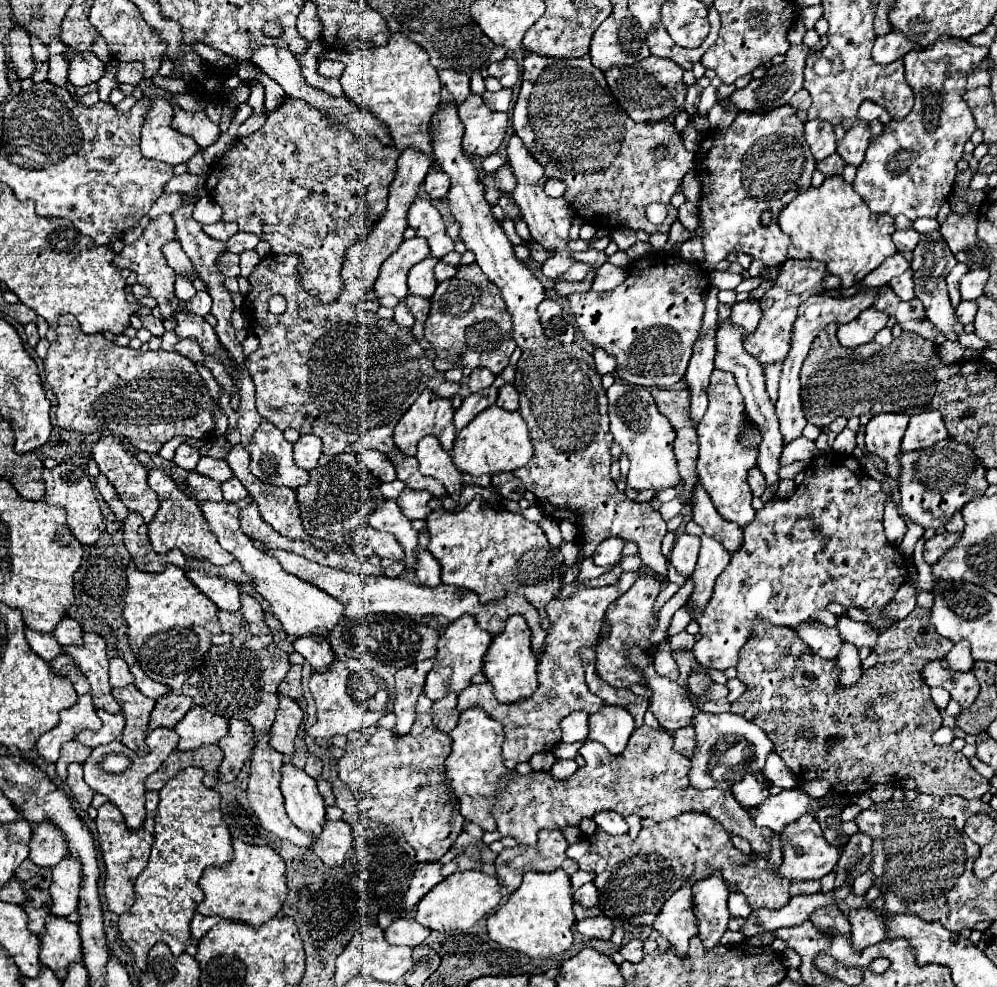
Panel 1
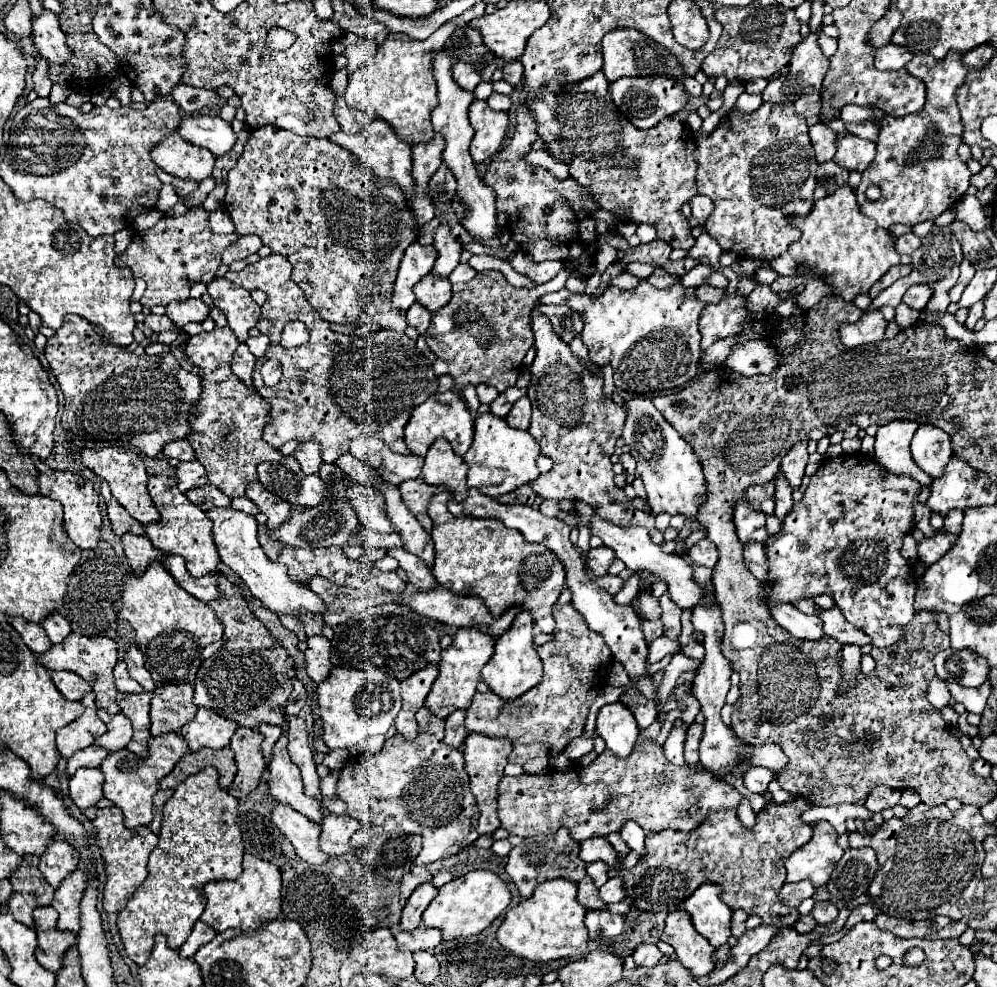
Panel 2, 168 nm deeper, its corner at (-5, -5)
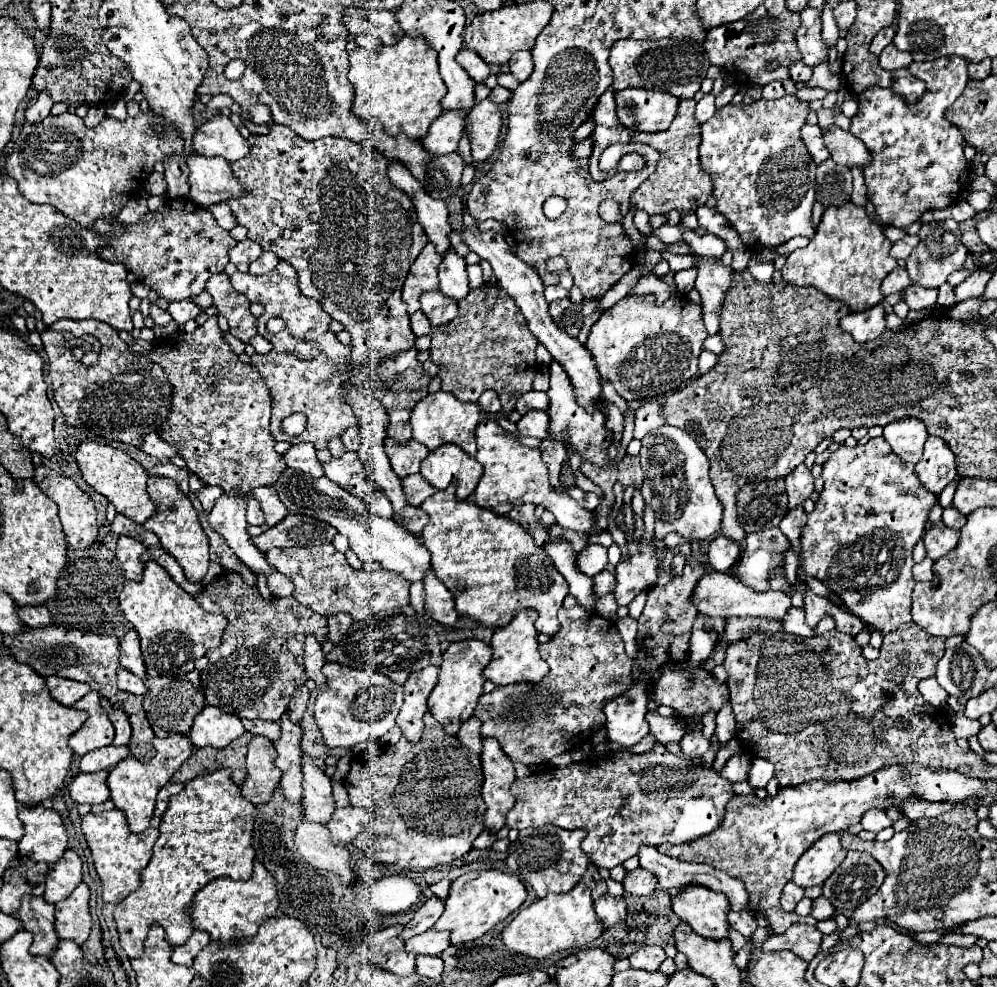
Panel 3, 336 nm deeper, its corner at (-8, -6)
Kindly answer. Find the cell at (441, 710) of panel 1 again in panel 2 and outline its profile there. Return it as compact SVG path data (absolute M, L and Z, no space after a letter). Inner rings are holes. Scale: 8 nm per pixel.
M453 711L445 719L445 743L453 747L461 747L467 735L469 733L465 729L465 711Z

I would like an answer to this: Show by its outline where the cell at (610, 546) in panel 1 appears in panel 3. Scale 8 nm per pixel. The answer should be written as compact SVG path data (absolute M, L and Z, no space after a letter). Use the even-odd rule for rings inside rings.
M600 544L586 546L578 554L578 568L584 570L584 574L588 576L600 574L602 570L606 570L606 566L608 566L608 554L606 554L606 548Z

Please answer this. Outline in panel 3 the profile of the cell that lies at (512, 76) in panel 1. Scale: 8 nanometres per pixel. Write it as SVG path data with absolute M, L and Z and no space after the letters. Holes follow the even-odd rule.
M528 50L516 52L516 54L510 58L508 66L510 66L512 76L514 76L518 82L528 80L528 76L532 74L532 56L530 56L530 52L528 52Z

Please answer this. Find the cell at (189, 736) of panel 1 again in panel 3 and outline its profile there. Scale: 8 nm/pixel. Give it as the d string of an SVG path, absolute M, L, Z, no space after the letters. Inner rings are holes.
M206 706L194 718L188 736L196 748L204 748L204 746L226 748L232 740L240 738L244 732L246 730L238 716L226 714L216 706Z

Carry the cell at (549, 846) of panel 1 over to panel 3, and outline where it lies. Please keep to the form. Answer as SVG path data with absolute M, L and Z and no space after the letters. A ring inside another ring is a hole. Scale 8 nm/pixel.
M542 826L520 830L518 840L512 842L508 848L506 864L514 874L518 874L526 884L532 886L536 898L544 898L550 892L568 892L582 880L590 864L588 856L580 848L584 836L586 832L582 828L562 830L556 826Z

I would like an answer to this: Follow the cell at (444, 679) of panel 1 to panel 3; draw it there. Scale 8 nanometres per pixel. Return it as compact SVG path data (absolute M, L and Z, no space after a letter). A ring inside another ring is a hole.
M468 638L468 640L452 642L446 648L446 652L442 654L442 658L444 660L440 664L438 684L434 686L434 690L432 690L430 698L428 698L428 710L444 726L444 730L454 736L458 732L460 724L474 714L476 702L478 702L480 694L482 694L482 684L486 682L486 678L482 676L482 670L490 662L492 650L482 640Z

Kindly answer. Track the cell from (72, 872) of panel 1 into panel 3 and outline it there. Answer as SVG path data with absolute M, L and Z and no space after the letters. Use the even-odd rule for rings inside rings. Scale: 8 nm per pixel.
M80 882L68 898L56 902L56 934L62 940L68 938L76 944L84 944L84 940L88 938L92 928L88 900L90 890L84 882Z

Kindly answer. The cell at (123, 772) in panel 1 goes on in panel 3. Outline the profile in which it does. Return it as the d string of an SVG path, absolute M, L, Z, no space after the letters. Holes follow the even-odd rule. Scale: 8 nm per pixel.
M172 734L168 738L154 738L154 748L156 754L152 760L148 762L140 762L134 756L128 756L124 760L120 760L108 776L108 786L112 792L112 802L118 810L122 810L128 818L128 826L132 832L144 832L152 818L154 818L154 802L156 802L156 794L162 786L168 784L168 780L172 778L172 774L190 758L194 746L190 742L190 738L186 734Z

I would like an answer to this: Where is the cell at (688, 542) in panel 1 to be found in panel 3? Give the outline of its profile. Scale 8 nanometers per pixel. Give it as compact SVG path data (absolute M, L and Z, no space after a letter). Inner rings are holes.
M716 536L710 544L708 544L708 562L714 570L718 572L726 572L730 566L734 566L734 562L740 558L742 554L742 546L738 546L736 542L724 538L724 536Z

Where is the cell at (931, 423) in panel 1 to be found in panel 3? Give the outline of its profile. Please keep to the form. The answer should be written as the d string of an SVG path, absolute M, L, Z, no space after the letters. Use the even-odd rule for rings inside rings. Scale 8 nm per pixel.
M928 436L924 454L916 464L916 474L920 482L936 496L956 478L954 454L942 438Z

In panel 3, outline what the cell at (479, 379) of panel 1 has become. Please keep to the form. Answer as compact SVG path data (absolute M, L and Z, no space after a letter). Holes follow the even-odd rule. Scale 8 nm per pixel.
M486 390L486 392L478 398L478 404L482 406L484 412L500 412L500 400L496 398L496 392L494 392L494 390Z

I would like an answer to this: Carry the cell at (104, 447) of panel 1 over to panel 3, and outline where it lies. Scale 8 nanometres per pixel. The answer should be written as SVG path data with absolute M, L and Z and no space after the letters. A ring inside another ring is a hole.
M82 442L76 452L76 462L80 466L82 478L100 494L104 494L118 510L118 514L128 516L130 520L144 524L154 512L156 506L146 494L146 480L148 472L138 464L134 458L130 458L126 452L120 448L112 448L108 444L98 444L98 442Z

